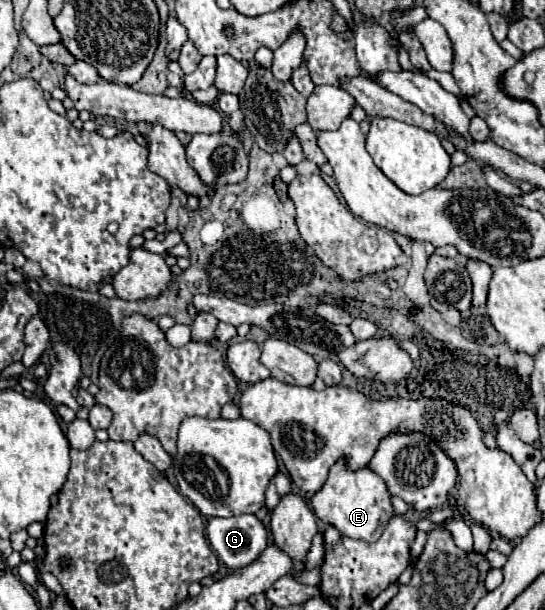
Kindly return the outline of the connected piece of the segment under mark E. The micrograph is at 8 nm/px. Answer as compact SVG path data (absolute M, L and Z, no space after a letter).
M341 458L331 466L327 482L319 492L311 496L311 508L323 522L335 526L343 536L365 542L375 542L381 536L387 520L395 514L385 480L373 474L369 466L363 466L361 470L351 470L347 458Z

